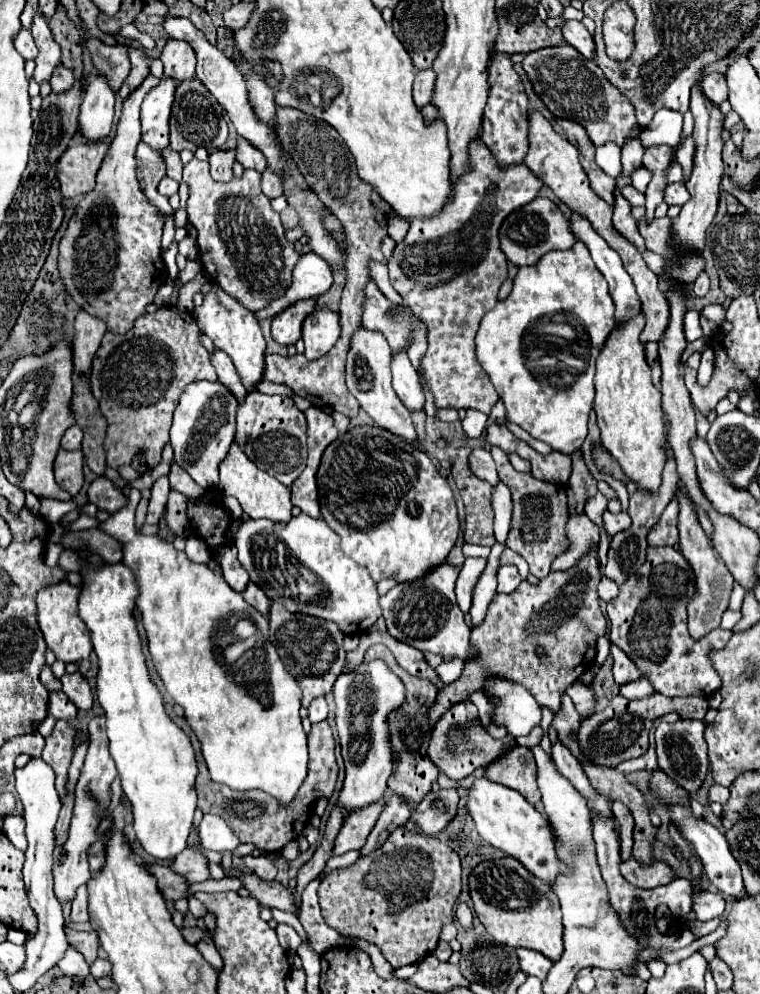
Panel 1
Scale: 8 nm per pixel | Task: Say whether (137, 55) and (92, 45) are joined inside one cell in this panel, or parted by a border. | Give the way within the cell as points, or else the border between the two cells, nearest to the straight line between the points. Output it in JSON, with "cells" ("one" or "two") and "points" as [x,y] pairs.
{"cells":"two","points":[[117,91],[121,88],[121,85],[123,85],[125,79],[127,79],[130,73],[131,64],[129,59],[129,53],[131,46]]}

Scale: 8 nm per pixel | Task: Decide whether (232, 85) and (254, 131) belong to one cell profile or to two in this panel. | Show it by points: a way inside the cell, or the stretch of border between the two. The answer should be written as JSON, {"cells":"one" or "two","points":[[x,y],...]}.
{"cells":"one","points":[[239,109]]}

